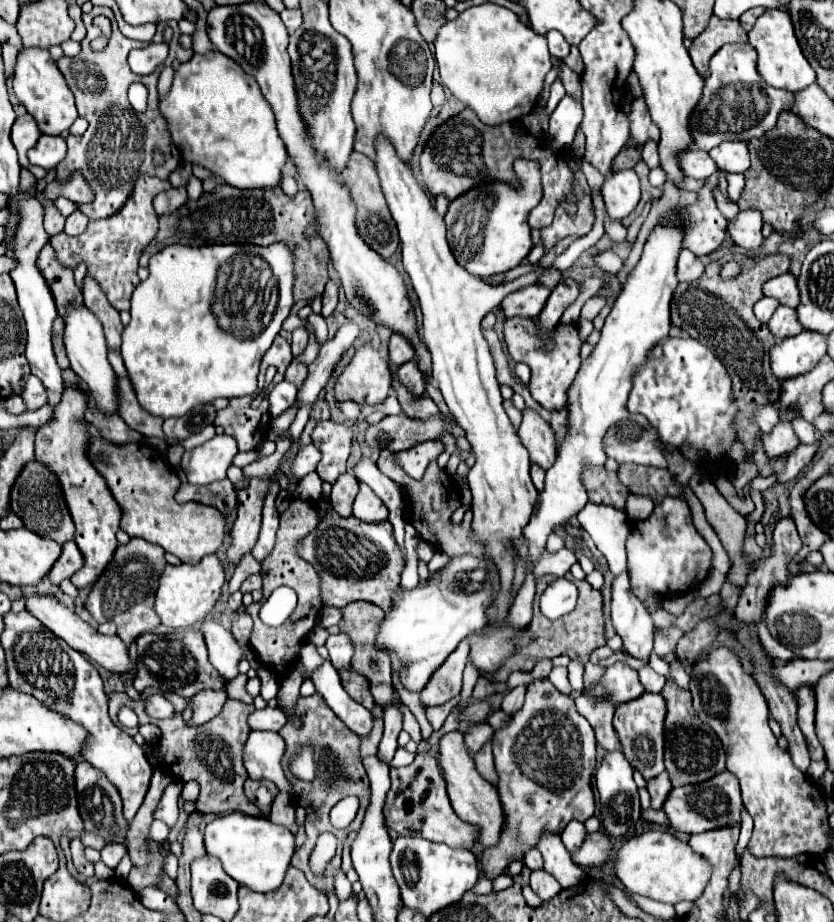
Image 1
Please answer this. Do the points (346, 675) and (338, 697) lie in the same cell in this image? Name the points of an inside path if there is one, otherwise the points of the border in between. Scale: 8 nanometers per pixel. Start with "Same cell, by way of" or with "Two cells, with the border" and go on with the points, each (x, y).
Two cells, with the border (338, 670), (345, 691), (355, 701), (375, 712)

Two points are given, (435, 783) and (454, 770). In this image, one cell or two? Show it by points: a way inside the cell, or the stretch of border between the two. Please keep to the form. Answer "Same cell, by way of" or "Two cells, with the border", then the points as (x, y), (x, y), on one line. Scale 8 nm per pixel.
Two cells, with the border (437, 755), (439, 765), (447, 782), (447, 793), (455, 813), (463, 821), (471, 823), (471, 825), (478, 829), (476, 843)

